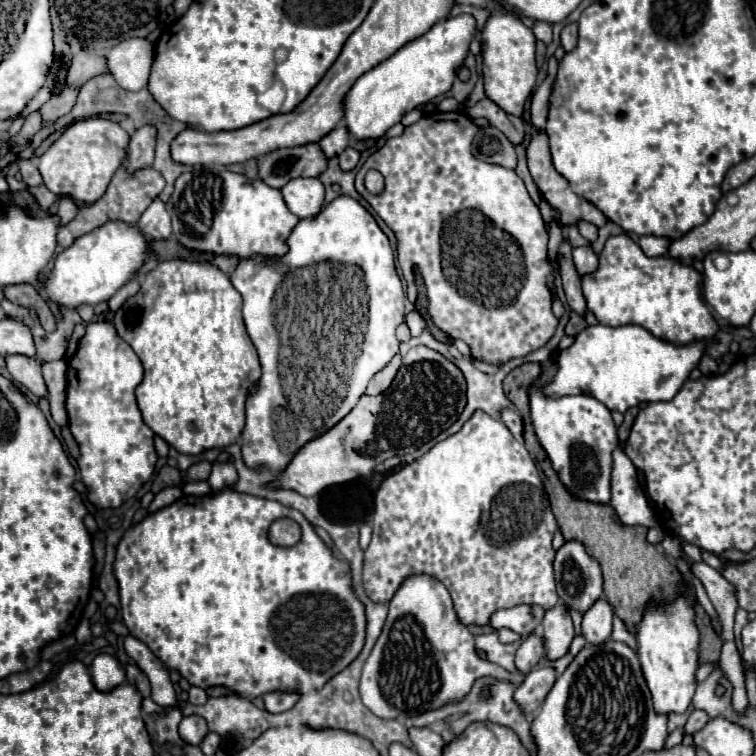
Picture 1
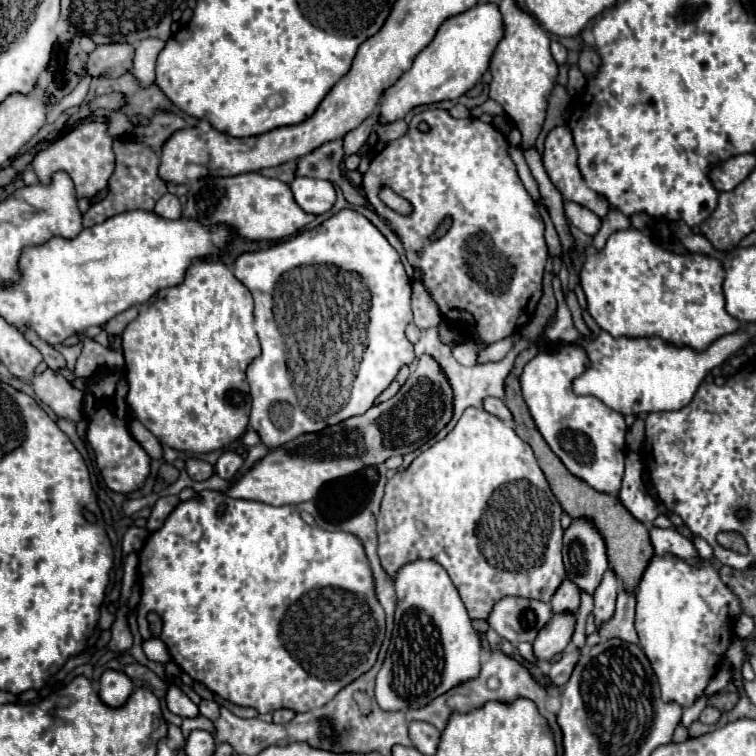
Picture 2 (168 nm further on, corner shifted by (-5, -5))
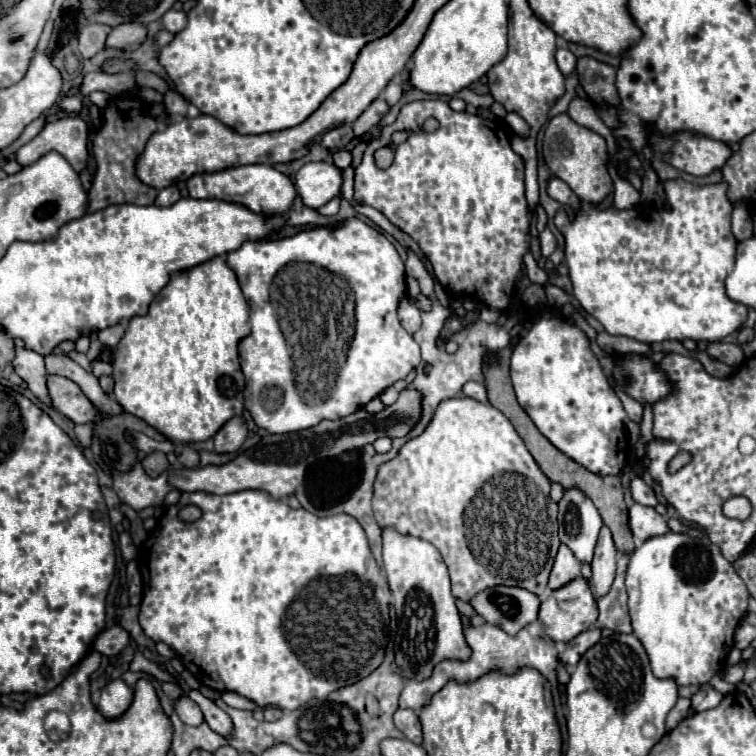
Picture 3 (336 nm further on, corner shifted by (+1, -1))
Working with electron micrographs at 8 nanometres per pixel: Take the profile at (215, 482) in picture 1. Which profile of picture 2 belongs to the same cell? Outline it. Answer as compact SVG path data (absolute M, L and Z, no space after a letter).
M224 451L216 463L216 473L222 479L232 479L240 467L242 467L242 457L236 451Z

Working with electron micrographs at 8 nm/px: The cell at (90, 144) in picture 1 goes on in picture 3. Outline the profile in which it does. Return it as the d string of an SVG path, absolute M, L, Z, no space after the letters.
M66 117L48 123L30 143L26 143L18 153L16 161L26 167L36 163L46 153L60 153L76 173L88 167L88 125L82 117Z

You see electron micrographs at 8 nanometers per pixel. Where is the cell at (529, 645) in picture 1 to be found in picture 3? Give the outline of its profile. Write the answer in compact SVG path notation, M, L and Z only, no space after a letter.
M582 577L570 581L570 585L564 585L562 589L552 591L552 595L546 601L542 601L540 613L538 613L538 619L544 623L544 635L542 637L550 639L554 643L572 641L578 633L590 629L592 623L596 621L596 617L598 617L598 609L596 609L592 589L588 587L588 583Z

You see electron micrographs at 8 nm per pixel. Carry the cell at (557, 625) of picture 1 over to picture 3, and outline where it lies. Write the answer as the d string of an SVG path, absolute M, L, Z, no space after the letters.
M560 545L560 551L556 555L552 573L550 573L550 589L560 589L566 583L574 581L580 577L580 565L578 561L574 561L574 555L570 553L570 549L566 549L566 545Z

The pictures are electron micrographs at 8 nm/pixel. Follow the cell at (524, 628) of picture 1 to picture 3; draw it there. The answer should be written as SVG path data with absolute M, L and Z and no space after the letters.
M498 585L478 593L470 605L490 625L498 625L508 635L516 635L520 629L538 619L540 599L526 589Z

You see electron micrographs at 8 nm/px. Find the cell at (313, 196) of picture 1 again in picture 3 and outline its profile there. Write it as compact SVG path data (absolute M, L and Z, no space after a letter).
M324 161L306 163L296 173L294 187L304 205L318 209L340 193L342 171L336 165L328 165Z

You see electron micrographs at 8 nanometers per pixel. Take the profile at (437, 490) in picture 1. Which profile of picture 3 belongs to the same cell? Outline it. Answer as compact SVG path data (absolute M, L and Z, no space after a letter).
M454 397L450 401L442 401L442 405L438 405L432 423L428 425L428 429L416 437L410 439L400 451L398 455L384 463L378 471L376 483L374 483L374 499L372 499L372 509L374 509L374 517L376 523L386 529L392 527L402 535L412 535L418 539L424 539L428 543L432 543L440 555L444 557L444 563L450 571L450 581L452 581L452 595L456 599L462 599L466 603L470 603L480 591L488 589L488 587L496 587L496 585L514 585L514 587L522 587L528 589L536 595L544 595L546 587L548 587L548 575L552 571L554 565L554 557L558 553L560 541L558 541L558 523L556 523L556 515L558 515L558 507L556 503L550 499L550 481L546 479L546 475L540 471L540 467L536 465L534 457L528 453L524 441L520 439L520 435L516 433L516 429L512 427L512 423L498 411L494 409L490 403L480 403L474 401L470 397Z

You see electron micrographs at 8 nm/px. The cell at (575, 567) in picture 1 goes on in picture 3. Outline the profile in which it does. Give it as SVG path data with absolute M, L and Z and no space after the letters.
M578 489L564 491L558 503L558 537L580 563L592 563L600 529L602 519L594 503Z

